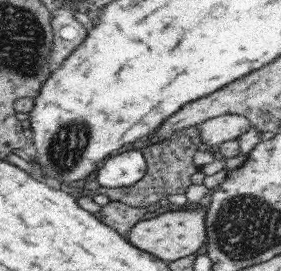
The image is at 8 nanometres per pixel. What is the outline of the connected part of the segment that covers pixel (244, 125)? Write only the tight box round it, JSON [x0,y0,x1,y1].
[198,114,251,146]

